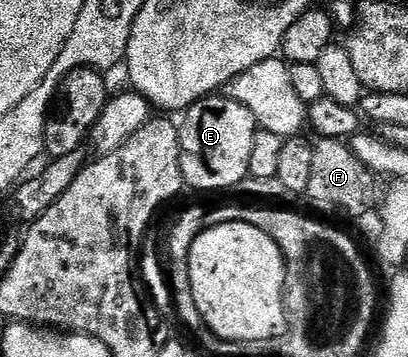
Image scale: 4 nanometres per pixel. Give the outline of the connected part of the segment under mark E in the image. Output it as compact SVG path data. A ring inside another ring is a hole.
M212 94L186 109L183 118L179 130L181 170L190 187L192 184L203 192L234 189L249 176L249 153L253 150L257 125L253 114L249 114L241 102L227 94Z

